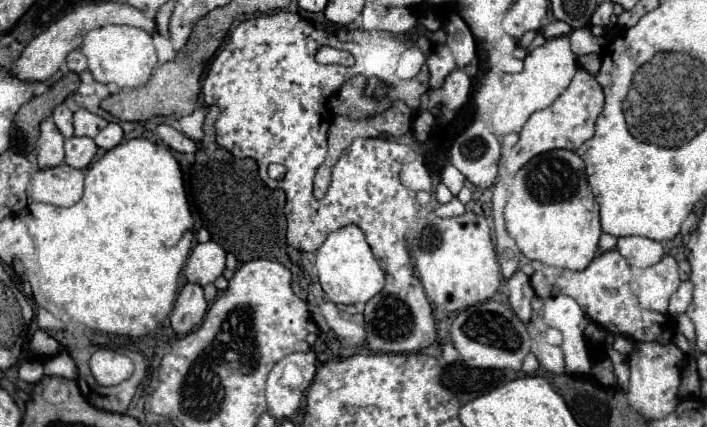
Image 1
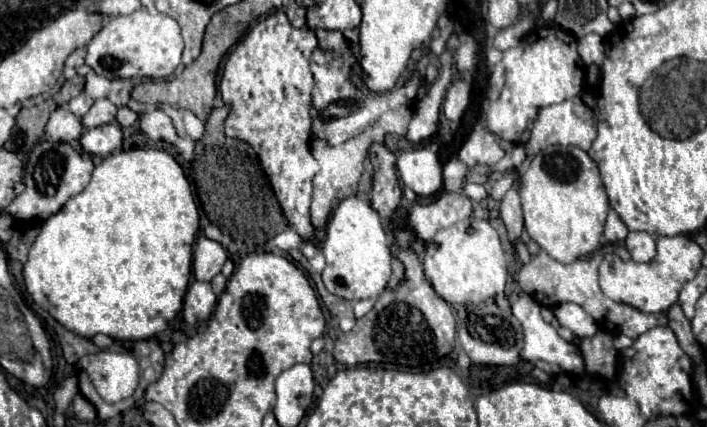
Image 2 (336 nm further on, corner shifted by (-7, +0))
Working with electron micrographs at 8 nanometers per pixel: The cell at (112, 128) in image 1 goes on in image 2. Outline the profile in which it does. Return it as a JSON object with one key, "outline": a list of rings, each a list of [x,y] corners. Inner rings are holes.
{"outline":[[[121,106],[119,112],[117,112],[117,122],[119,122],[123,128],[137,124],[137,118],[139,118],[139,116],[137,116],[131,108],[127,108],[127,106]]]}

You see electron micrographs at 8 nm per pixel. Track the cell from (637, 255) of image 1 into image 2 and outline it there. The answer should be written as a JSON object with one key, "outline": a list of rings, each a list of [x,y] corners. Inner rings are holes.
{"outline":[[[629,232],[625,248],[635,262],[649,262],[655,256],[655,238],[647,232]]]}

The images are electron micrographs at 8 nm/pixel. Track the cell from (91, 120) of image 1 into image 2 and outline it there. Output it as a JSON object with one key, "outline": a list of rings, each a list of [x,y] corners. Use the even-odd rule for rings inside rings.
{"outline":[[[99,98],[91,106],[91,110],[81,118],[81,122],[85,128],[97,128],[101,124],[115,122],[115,114],[117,114],[117,106],[107,98]]]}

